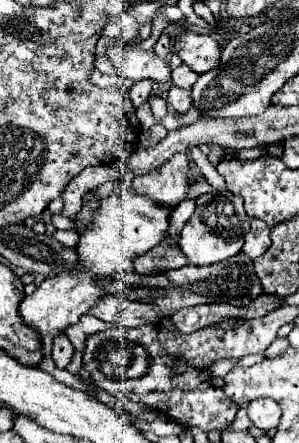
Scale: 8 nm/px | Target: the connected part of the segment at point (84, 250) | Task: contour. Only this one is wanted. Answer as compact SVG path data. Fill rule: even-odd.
M126 170L122 176L121 184L115 188L115 192L105 198L99 204L97 214L93 216L93 222L89 226L89 230L81 232L79 242L77 242L77 262L79 266L67 272L61 272L53 278L45 278L39 288L31 294L25 296L19 312L21 318L39 330L41 338L43 338L43 362L37 366L43 372L55 376L55 380L61 380L65 386L71 386L75 390L87 392L89 396L97 398L97 394L83 384L83 380L75 374L69 374L67 370L59 370L53 360L51 360L51 342L53 336L57 332L65 332L67 326L75 324L83 314L89 314L89 310L103 298L103 288L99 286L99 280L117 276L117 274L135 274L133 262L147 254L149 250L153 250L155 246L161 244L161 240L165 238L167 226L169 226L169 216L171 216L171 208L159 202L153 202L147 196L139 196L133 192L131 186L134 178L133 172Z

